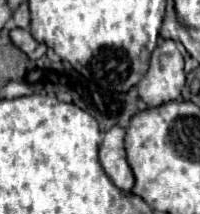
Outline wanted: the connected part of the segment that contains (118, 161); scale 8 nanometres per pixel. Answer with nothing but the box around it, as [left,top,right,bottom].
[99,126,135,192]

